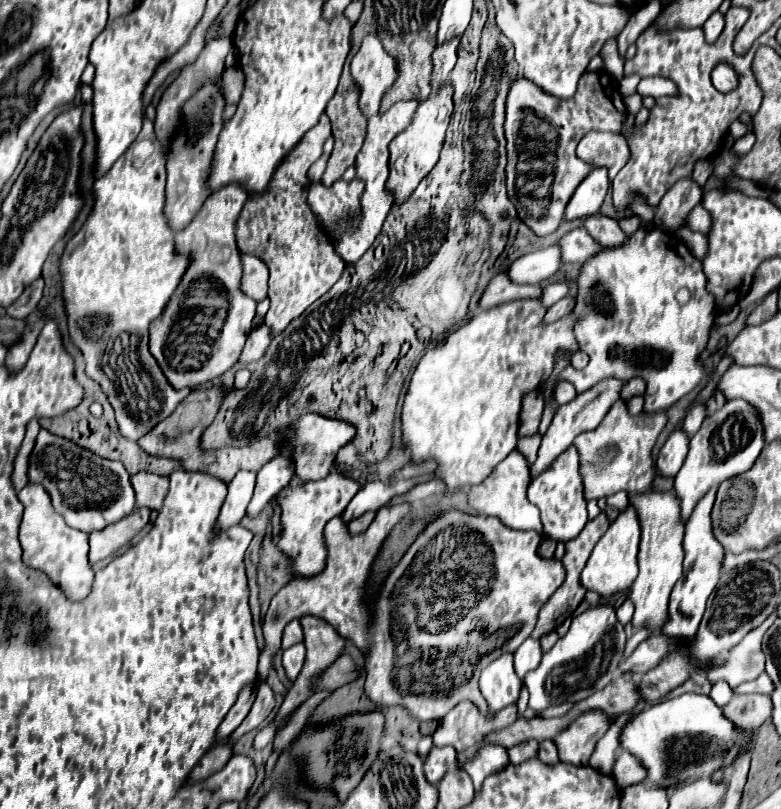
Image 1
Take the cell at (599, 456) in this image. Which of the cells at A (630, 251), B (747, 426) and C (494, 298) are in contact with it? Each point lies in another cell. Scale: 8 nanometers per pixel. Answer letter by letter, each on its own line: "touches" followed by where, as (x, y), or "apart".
A: touches (653, 413)
B: touches (679, 507)
C: apart

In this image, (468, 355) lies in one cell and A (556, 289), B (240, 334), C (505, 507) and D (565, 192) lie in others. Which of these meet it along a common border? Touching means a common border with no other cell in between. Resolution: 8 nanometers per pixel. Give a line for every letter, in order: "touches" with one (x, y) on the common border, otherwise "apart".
A: touches (541, 302)
B: apart
C: touches (492, 469)
D: apart

